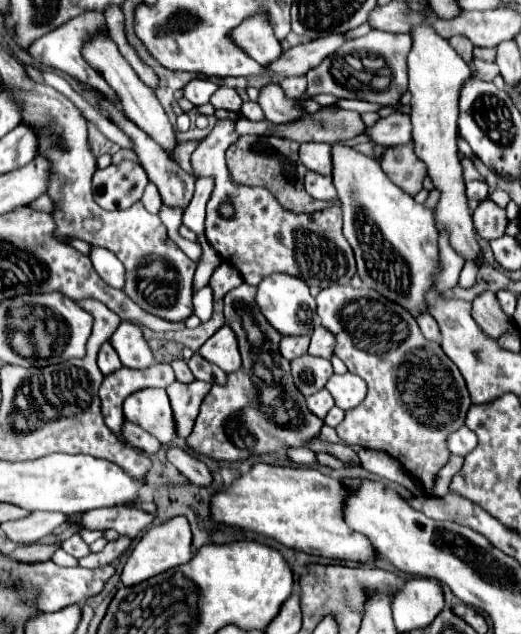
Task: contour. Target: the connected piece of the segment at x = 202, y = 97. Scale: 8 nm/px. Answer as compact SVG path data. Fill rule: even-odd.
M195 77L193 81L189 81L185 87L183 87L183 97L187 101L191 101L195 107L199 105L205 105L209 103L209 97L217 91L217 85L207 81L207 79L201 79L201 77Z

